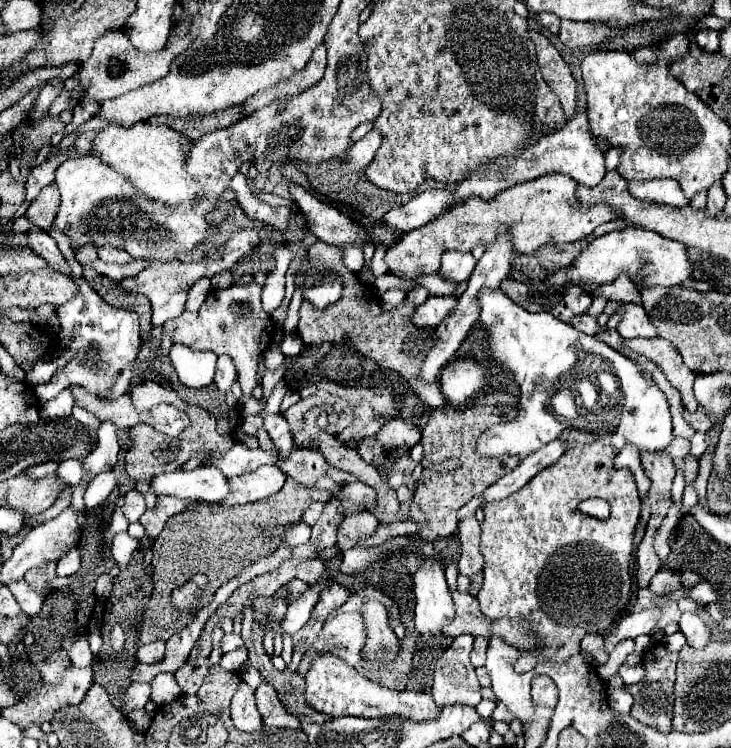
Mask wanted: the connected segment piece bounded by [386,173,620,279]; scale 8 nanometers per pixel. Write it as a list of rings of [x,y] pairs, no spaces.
[[[544,175],[526,183],[518,183],[500,191],[490,201],[478,199],[476,195],[452,205],[448,211],[432,219],[420,229],[404,233],[388,251],[386,265],[388,271],[400,277],[414,279],[416,275],[436,273],[444,251],[472,251],[476,245],[488,247],[494,243],[500,225],[508,229],[516,253],[532,253],[544,243],[570,243],[588,237],[600,223],[618,219],[620,213],[606,205],[582,207],[576,199],[576,181],[568,175]]]

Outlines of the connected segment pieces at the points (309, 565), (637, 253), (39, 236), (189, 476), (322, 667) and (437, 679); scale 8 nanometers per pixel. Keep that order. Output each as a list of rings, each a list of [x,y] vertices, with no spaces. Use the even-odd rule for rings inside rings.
[[[310,559],[310,561],[302,561],[298,565],[298,579],[306,581],[310,587],[318,585],[320,579],[324,577],[324,561],[320,559]]]
[[[626,227],[622,231],[610,231],[590,241],[588,247],[574,259],[570,267],[560,269],[554,275],[550,275],[546,283],[558,289],[568,283],[574,283],[578,287],[586,283],[602,285],[602,283],[612,283],[620,275],[628,275],[630,279],[638,277],[646,287],[656,287],[656,285],[672,287],[672,285],[680,285],[686,279],[690,279],[692,263],[688,259],[688,251],[684,243],[666,239],[642,227]]]
[[[32,225],[32,229],[30,229],[26,235],[28,235],[28,245],[30,245],[32,251],[36,251],[36,253],[42,255],[44,259],[48,259],[48,263],[52,263],[52,267],[54,267],[56,271],[70,275],[70,267],[66,265],[66,259],[64,259],[62,253],[58,251],[56,241],[54,241],[46,231],[42,231],[40,227]]]
[[[196,467],[192,471],[178,469],[174,473],[160,473],[150,483],[154,495],[168,495],[192,501],[218,503],[230,493],[228,479],[216,467]]]
[[[316,655],[310,665],[310,671],[304,677],[306,689],[304,697],[306,703],[330,717],[402,717],[412,721],[430,721],[436,719],[442,711],[440,705],[434,703],[430,693],[416,693],[416,691],[392,691],[372,683],[370,679],[362,677],[354,667],[346,665],[342,659],[334,655]]]
[[[460,635],[438,659],[434,669],[432,695],[440,705],[472,705],[480,703],[480,683],[470,663],[470,653],[474,647],[472,635]]]

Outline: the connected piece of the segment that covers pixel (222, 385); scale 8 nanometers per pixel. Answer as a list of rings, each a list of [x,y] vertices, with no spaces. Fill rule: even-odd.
[[[226,355],[218,357],[218,365],[216,365],[216,377],[214,377],[216,387],[218,387],[220,391],[228,393],[234,381],[236,381],[236,367],[234,367],[232,359],[230,359],[230,357],[226,357]]]

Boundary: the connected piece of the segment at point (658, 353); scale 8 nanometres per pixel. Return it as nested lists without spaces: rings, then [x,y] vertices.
[[[636,337],[636,339],[624,339],[624,345],[640,355],[644,355],[646,359],[654,361],[662,371],[664,375],[668,377],[668,381],[672,383],[672,387],[676,387],[682,395],[682,403],[688,411],[696,411],[698,409],[698,403],[694,399],[694,391],[692,391],[692,383],[694,383],[694,377],[696,373],[690,371],[680,353],[676,351],[676,347],[672,347],[666,339],[662,337],[654,337],[654,339],[642,339],[642,337]]]

